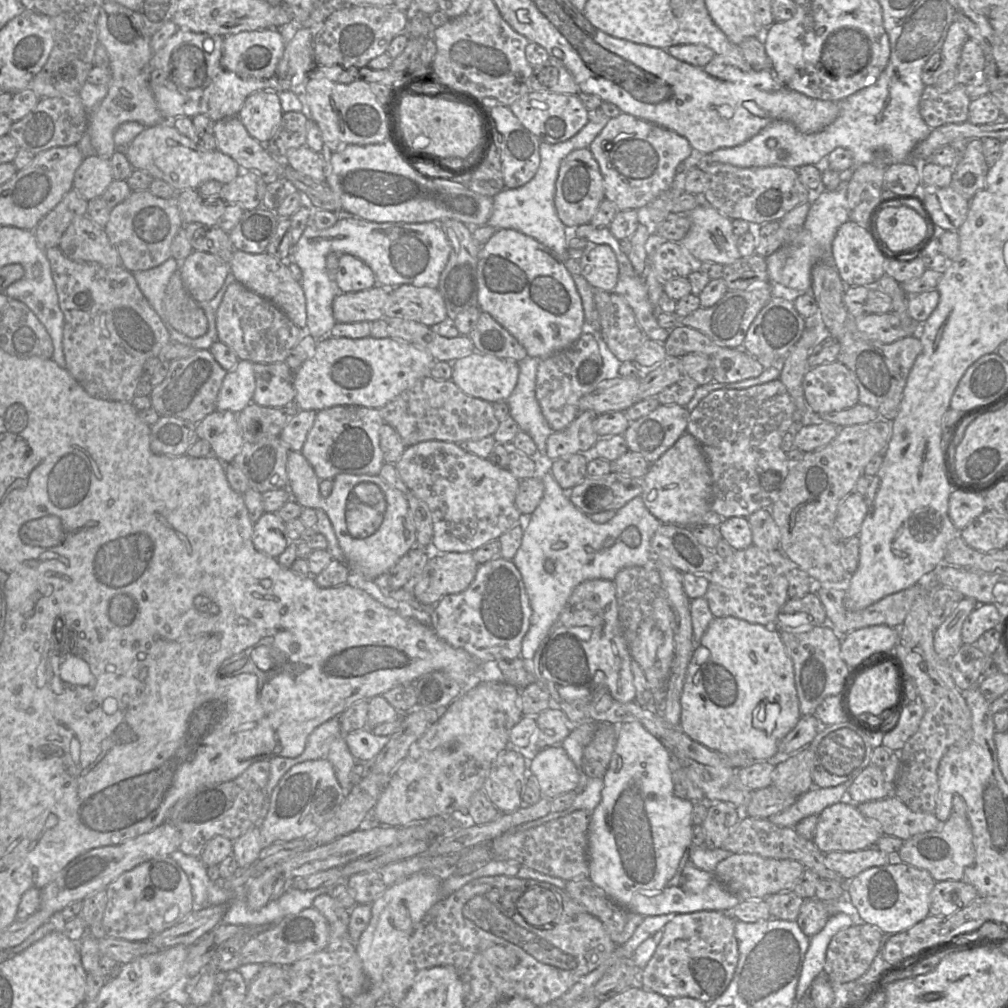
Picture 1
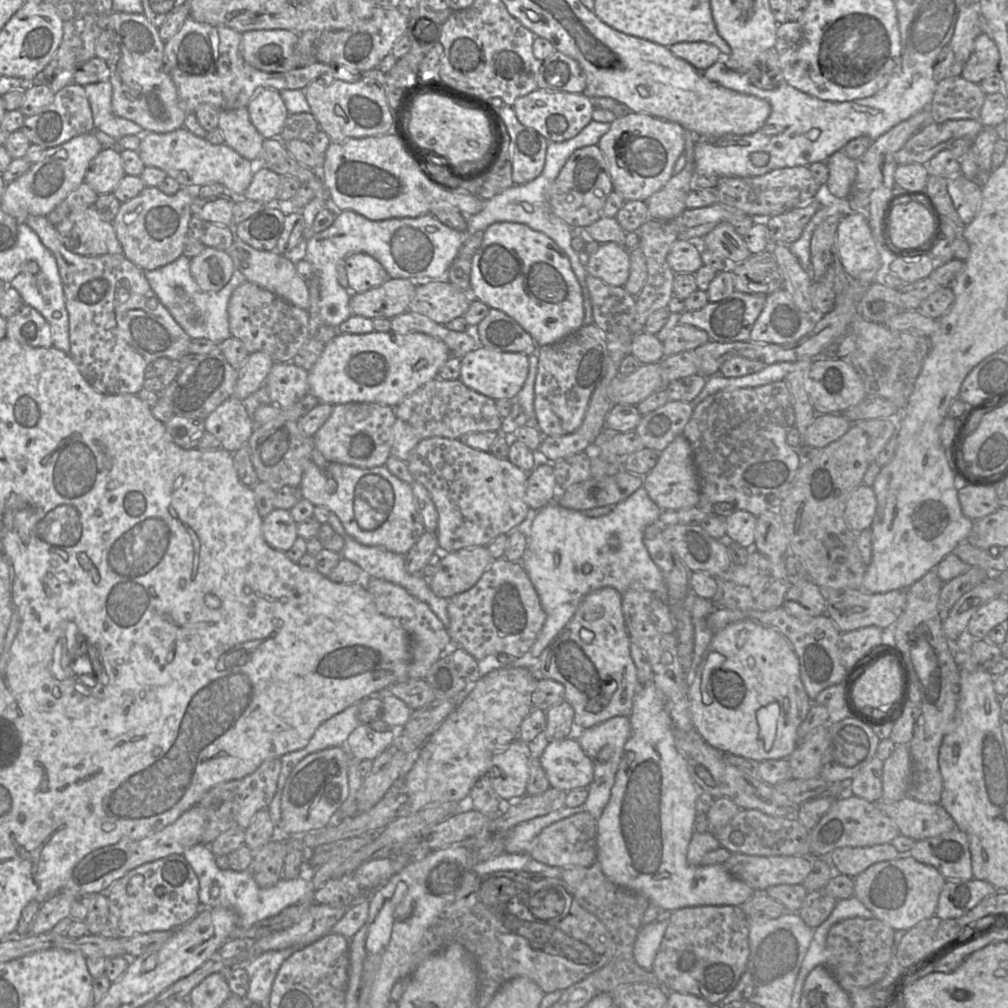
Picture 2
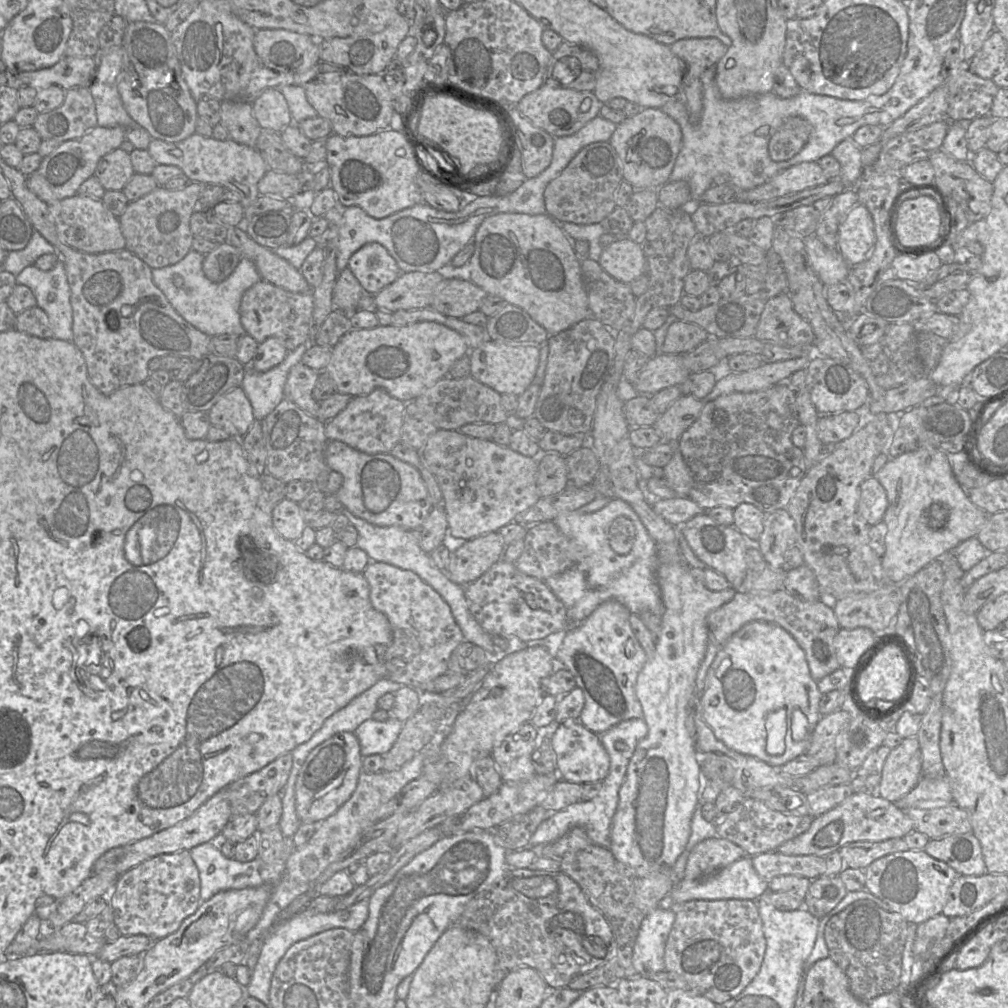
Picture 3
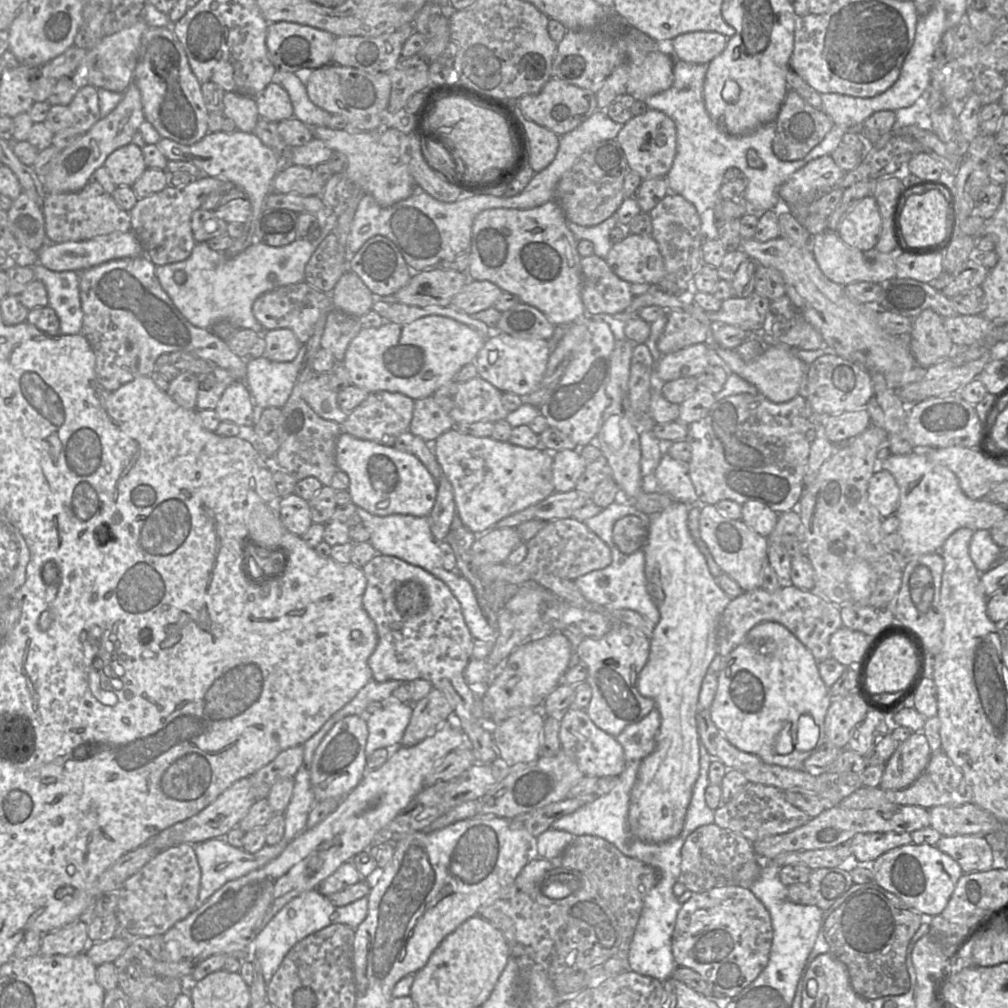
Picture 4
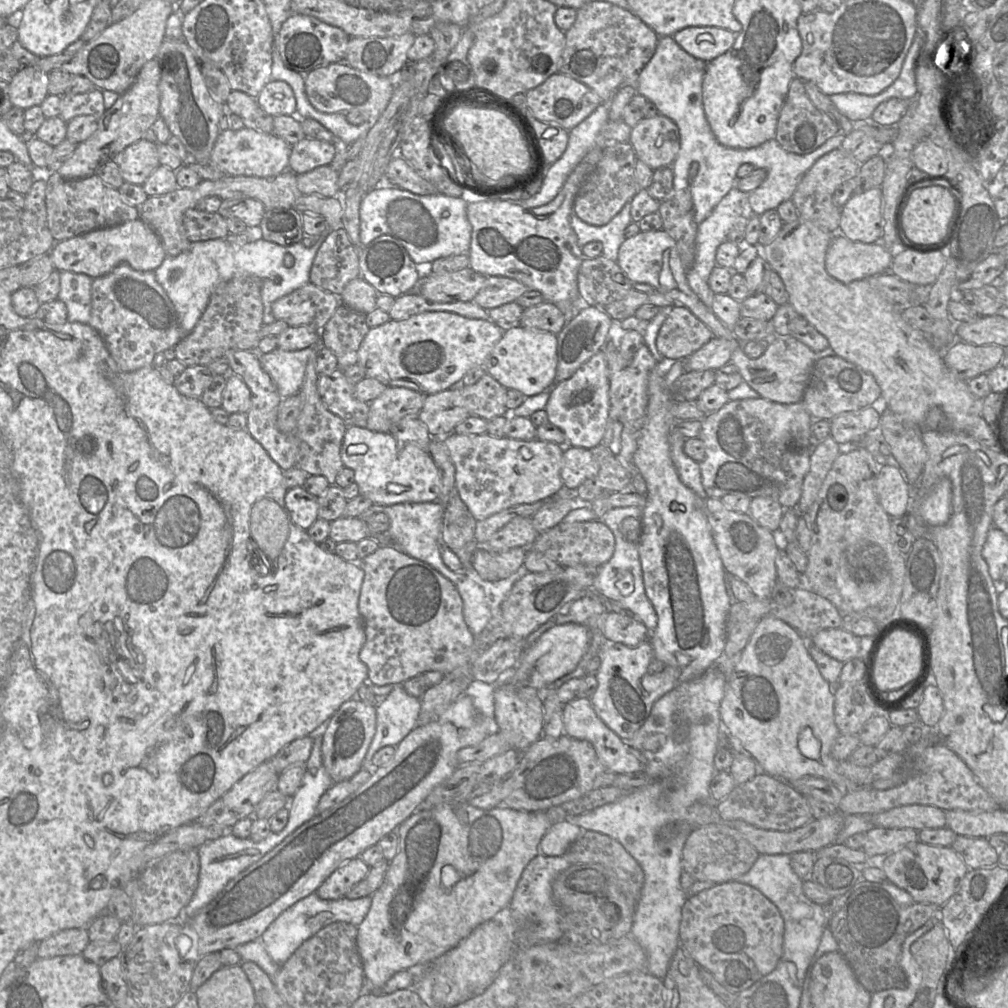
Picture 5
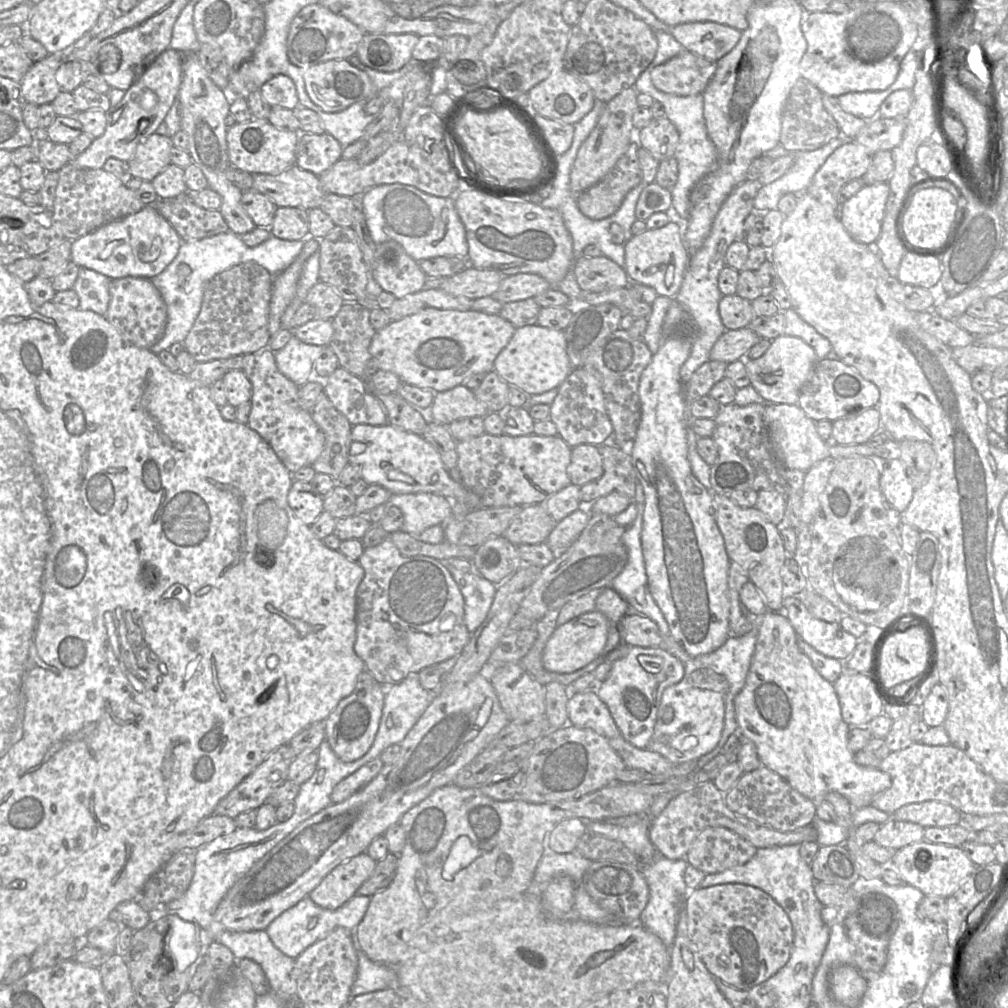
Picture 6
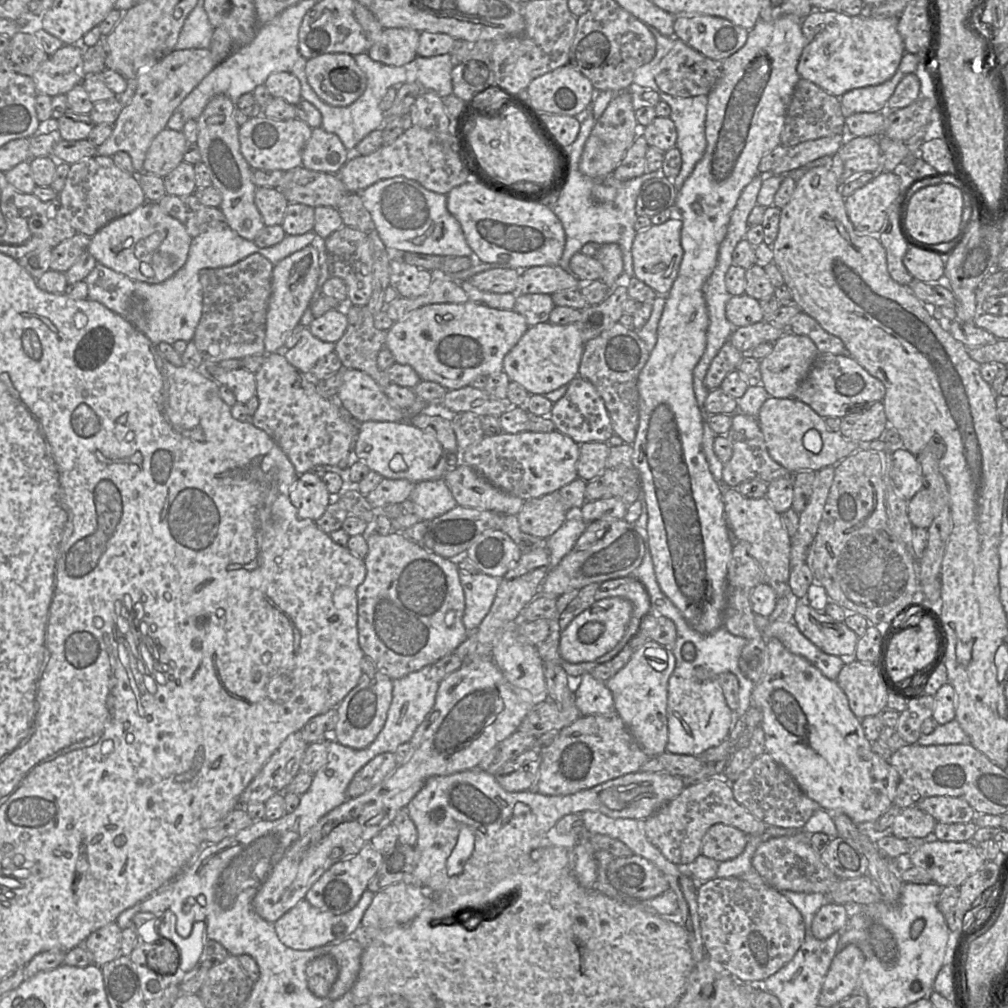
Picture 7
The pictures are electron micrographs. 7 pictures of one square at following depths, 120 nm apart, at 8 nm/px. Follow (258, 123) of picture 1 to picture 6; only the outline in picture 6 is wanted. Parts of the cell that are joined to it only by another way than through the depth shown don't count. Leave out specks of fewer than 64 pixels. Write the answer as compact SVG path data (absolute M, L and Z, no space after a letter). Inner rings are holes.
M279 74L265 82L261 89L262 97L271 106L280 106L295 111L299 107L296 86L291 78Z

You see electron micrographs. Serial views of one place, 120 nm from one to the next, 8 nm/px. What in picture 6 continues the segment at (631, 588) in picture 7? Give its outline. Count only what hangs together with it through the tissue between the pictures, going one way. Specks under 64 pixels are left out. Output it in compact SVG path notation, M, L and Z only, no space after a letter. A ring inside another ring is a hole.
M611 587L599 588L601 593L596 599L596 610L606 616L609 621L608 638L600 653L600 660L622 643L618 631L618 623L628 614L630 608L627 602Z

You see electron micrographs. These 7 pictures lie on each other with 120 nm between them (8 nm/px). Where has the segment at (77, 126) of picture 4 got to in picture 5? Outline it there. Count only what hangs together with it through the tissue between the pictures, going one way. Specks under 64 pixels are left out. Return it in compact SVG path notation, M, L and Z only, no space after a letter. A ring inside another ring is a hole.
M93 89L87 93L63 95L58 117L66 123L78 116L92 116L98 120L105 111L102 90Z

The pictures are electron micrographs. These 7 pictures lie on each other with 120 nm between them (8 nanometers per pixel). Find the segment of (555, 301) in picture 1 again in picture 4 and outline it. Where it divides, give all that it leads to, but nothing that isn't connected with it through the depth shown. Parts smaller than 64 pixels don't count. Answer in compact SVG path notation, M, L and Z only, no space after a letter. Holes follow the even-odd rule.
M550 200L538 207L532 209L511 209L511 208L494 208L480 212L473 221L472 236L470 244L470 263L466 271L471 280L489 281L497 285L503 292L519 297L522 303L531 305L540 310L546 318L555 326L559 324L573 323L580 320L586 315L586 311L581 298L582 289L582 270L581 256L577 250L577 241L574 235L567 227L567 219L555 200Z

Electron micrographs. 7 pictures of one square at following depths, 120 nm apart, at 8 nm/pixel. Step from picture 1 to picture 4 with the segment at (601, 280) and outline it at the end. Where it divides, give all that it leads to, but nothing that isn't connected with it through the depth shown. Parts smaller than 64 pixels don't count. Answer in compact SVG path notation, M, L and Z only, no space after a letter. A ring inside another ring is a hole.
M629 234L612 244L605 261L620 279L630 284L658 286L666 277L663 257L652 236Z

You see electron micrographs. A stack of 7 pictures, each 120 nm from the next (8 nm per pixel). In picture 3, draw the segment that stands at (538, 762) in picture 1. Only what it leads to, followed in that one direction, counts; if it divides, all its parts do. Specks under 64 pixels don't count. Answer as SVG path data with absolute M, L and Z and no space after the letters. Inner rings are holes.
M568 719L559 725L552 737L552 747L557 756L556 772L561 780L584 785L602 782L608 775L609 754L599 735L587 729L579 719Z

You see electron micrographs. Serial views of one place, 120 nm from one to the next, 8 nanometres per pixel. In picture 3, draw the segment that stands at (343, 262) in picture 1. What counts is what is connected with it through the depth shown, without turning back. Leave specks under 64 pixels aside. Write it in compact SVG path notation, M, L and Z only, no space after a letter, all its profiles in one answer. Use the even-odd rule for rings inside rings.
M377 242L362 246L349 259L347 268L367 294L375 296L402 273L387 249Z

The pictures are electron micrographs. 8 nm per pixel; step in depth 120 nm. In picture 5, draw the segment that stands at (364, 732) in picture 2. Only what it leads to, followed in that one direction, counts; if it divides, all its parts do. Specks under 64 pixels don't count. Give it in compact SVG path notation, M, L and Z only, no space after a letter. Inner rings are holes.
M395 685L392 691L380 698L376 706L376 731L362 768L372 766L372 757L382 747L396 747L416 726L421 701L406 693L402 685Z

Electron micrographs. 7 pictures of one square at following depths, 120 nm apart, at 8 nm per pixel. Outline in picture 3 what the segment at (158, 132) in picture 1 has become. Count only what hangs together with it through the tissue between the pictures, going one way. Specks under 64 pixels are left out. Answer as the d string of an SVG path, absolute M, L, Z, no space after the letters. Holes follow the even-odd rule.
M197 133L179 142L152 138L147 150L157 164L178 166L189 181L206 185L218 184L236 193L244 209L259 197L258 182L268 170L256 147L237 143L231 138L217 140Z

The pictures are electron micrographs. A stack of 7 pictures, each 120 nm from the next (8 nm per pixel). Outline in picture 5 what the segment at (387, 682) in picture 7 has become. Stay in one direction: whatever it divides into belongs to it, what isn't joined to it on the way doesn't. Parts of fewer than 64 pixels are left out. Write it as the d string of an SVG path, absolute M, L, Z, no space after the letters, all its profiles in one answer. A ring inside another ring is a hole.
M358 698L344 702L320 730L322 737L322 763L334 783L353 777L362 767L376 731L376 706L366 704Z

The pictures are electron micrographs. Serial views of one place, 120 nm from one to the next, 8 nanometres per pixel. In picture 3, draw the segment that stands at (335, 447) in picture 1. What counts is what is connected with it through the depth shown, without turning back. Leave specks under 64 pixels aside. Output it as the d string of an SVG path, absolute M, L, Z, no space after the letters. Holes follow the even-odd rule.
M383 389L353 397L342 412L325 424L326 436L329 441L341 441L366 454L389 453L401 441L405 406Z

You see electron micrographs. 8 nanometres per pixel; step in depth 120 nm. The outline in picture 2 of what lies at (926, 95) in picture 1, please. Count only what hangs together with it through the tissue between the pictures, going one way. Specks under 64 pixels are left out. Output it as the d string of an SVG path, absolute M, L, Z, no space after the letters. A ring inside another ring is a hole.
M962 76L947 77L938 82L929 109L931 120L979 120L986 93L977 83Z

